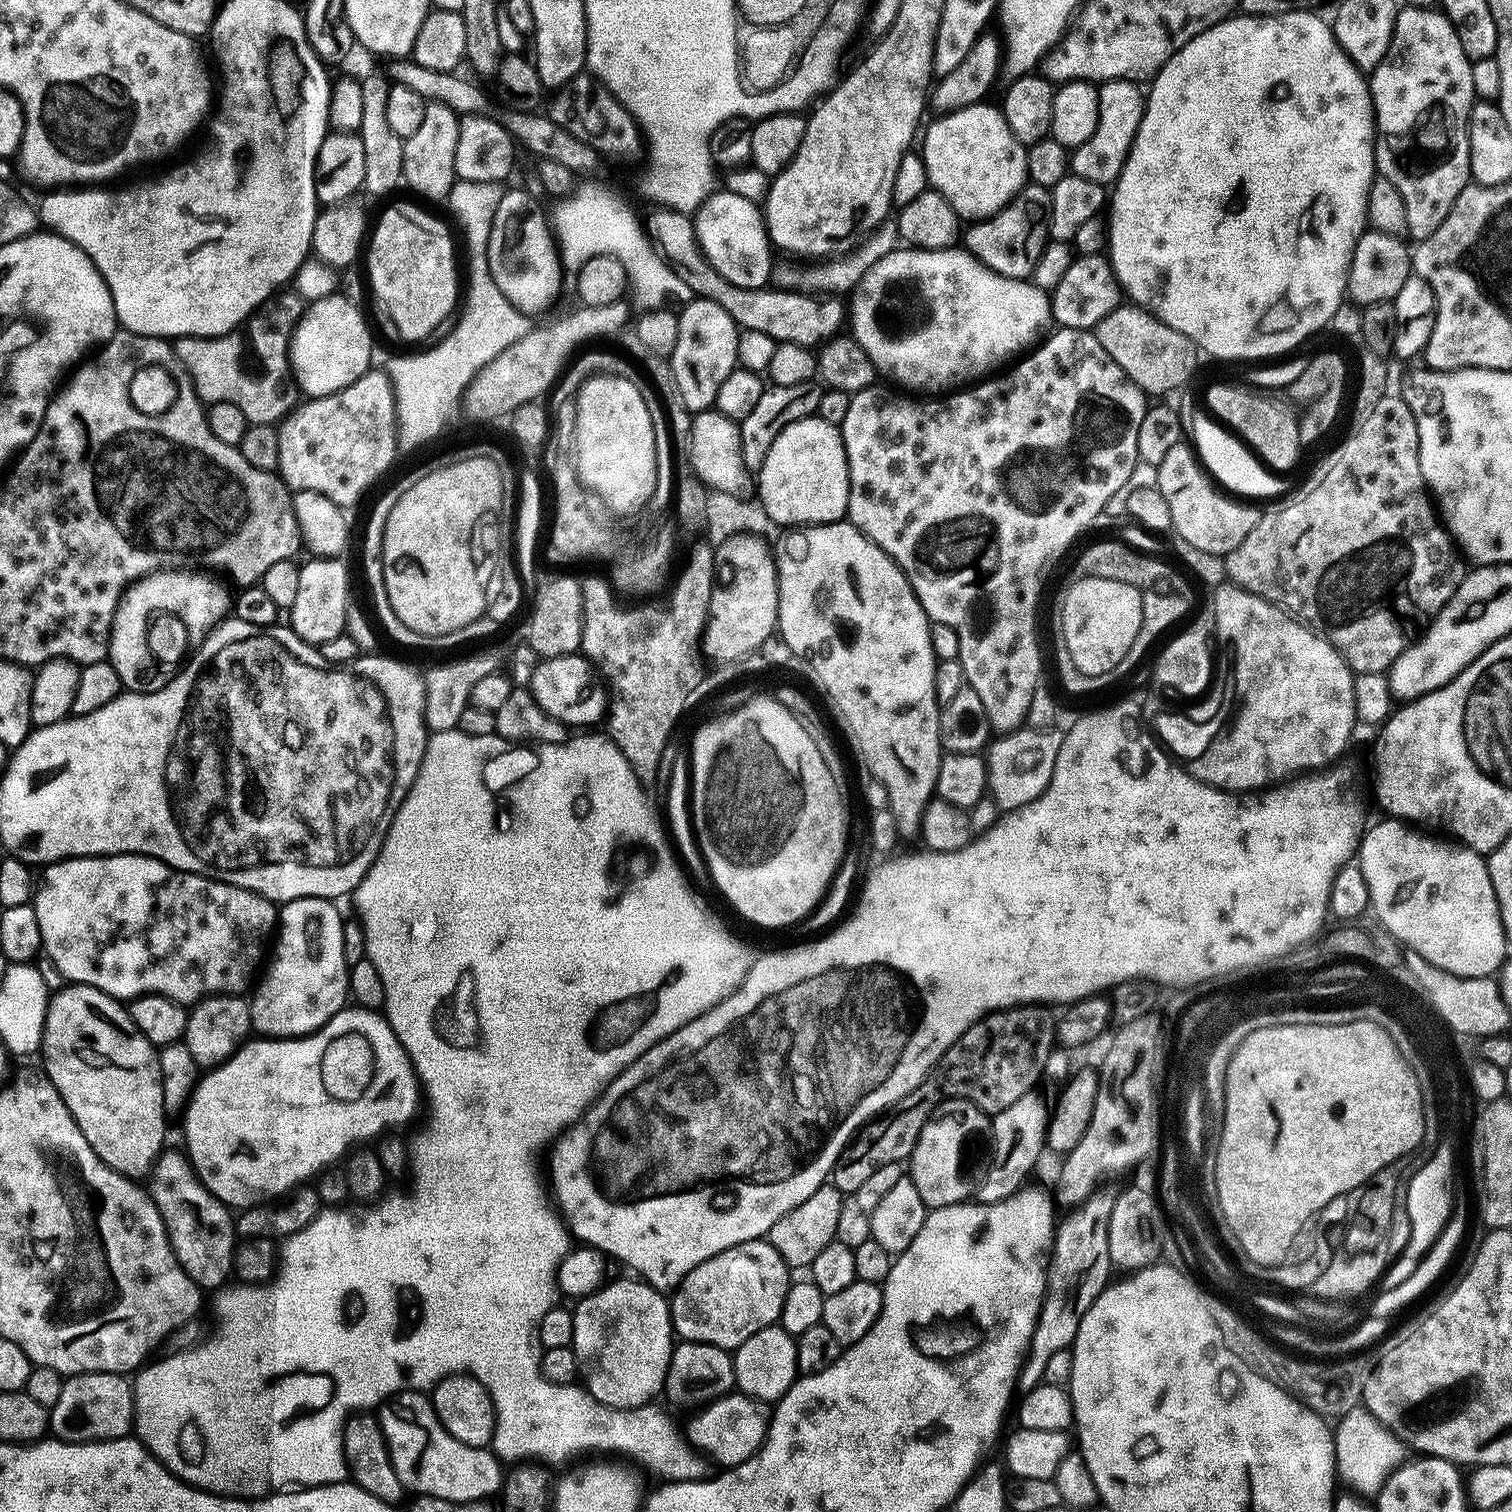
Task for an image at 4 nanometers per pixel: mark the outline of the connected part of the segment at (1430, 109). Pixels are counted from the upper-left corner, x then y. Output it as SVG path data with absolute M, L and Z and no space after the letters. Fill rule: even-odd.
M1401 7L1396 14L1390 46L1386 50L1382 62L1378 62L1378 66L1372 69L1368 80L1368 88L1372 92L1372 111L1376 114L1376 126L1379 132L1376 137L1376 171L1379 175L1385 176L1390 182L1394 182L1394 187L1398 190L1398 194L1402 194L1406 204L1407 235L1409 237L1413 236L1413 241L1416 242L1425 240L1430 238L1430 234L1434 234L1434 230L1438 230L1438 226L1442 226L1442 222L1446 222L1446 214L1450 214L1453 202L1458 198L1458 194L1462 194L1462 190L1469 184L1472 175L1468 165L1468 159L1470 158L1468 119L1470 118L1470 110L1478 97L1474 90L1472 61L1468 59L1466 50L1462 50L1462 42L1458 42L1458 34L1454 30L1452 23L1449 22L1448 17L1433 7Z

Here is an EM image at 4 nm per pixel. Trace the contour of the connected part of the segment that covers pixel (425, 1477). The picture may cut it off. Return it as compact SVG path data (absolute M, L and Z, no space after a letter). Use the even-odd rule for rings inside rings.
M400 1392L397 1396L389 1396L383 1404L379 1405L378 1415L382 1434L386 1434L392 1465L409 1493L446 1498L450 1502L474 1502L488 1500L495 1492L497 1495L504 1488L506 1472L500 1469L502 1464L495 1451L466 1446L466 1442L458 1442L458 1438L454 1438L454 1434L450 1434L446 1426L442 1426L431 1399L425 1393Z

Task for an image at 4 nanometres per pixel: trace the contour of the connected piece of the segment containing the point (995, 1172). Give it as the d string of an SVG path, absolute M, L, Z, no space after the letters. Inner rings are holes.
M1035 1091L1022 1094L1018 1102L992 1116L992 1147L983 1179L974 1193L979 1204L997 1204L1019 1191L1046 1146L1049 1105Z

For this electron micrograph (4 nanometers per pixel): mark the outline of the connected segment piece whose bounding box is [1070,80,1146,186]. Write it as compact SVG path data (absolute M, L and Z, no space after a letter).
M1105 80L1099 85L1100 113L1098 126L1094 126L1094 134L1082 142L1070 156L1070 172L1073 176L1090 178L1090 182L1111 185L1120 176L1122 166L1132 149L1134 138L1138 134L1138 126L1144 113L1145 93L1140 92L1141 85L1134 80Z

